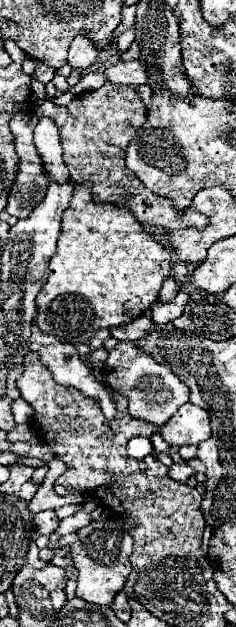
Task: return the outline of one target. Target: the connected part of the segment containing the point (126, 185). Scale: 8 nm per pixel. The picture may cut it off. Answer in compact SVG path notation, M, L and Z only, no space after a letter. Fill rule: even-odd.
M105 82L99 90L89 90L89 92L77 94L63 108L55 106L49 100L39 100L37 106L35 106L35 114L55 120L55 124L59 126L59 134L61 134L63 160L65 160L65 166L69 168L71 180L73 182L91 182L93 184L95 202L111 202L115 206L125 206L125 208L129 208L135 214L135 218L143 226L149 226L149 228L151 226L163 226L163 228L169 228L169 230L179 230L179 228L203 230L203 228L207 228L207 224L209 224L207 216L203 216L201 212L195 212L195 210L177 210L171 200L161 198L161 196L153 194L151 190L147 190L141 184L141 180L125 166L125 148L129 146L129 140L133 138L133 132L137 132L137 128L143 126L143 120L147 116L147 108L139 100L139 96L135 92L135 86Z

